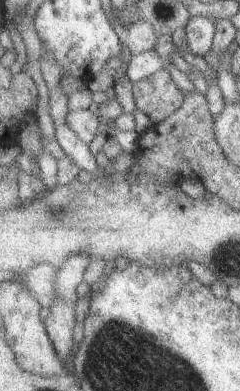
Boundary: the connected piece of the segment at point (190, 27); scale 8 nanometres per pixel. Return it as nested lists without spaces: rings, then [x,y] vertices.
[[[204,16],[191,17],[187,25],[189,43],[185,50],[186,56],[205,58],[208,53],[213,51],[217,25],[214,19]]]

